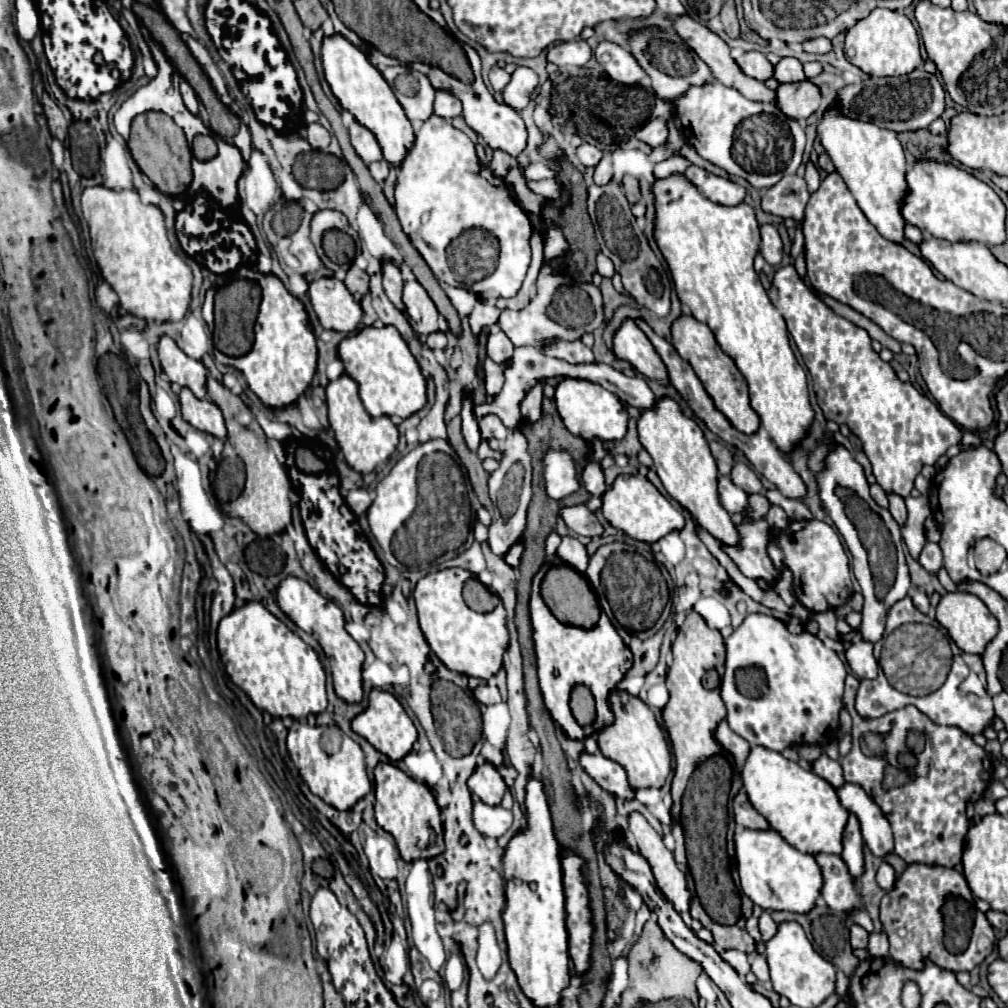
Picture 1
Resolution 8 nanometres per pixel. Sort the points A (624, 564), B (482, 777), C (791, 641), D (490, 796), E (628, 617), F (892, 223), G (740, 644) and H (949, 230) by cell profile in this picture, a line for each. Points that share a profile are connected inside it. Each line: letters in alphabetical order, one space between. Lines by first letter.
A E
B D
C G
F
H

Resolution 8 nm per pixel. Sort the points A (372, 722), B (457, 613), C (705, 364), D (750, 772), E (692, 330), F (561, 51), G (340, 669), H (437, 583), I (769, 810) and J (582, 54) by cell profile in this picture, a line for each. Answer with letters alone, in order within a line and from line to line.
A
B H
C E
D I
F J
G

